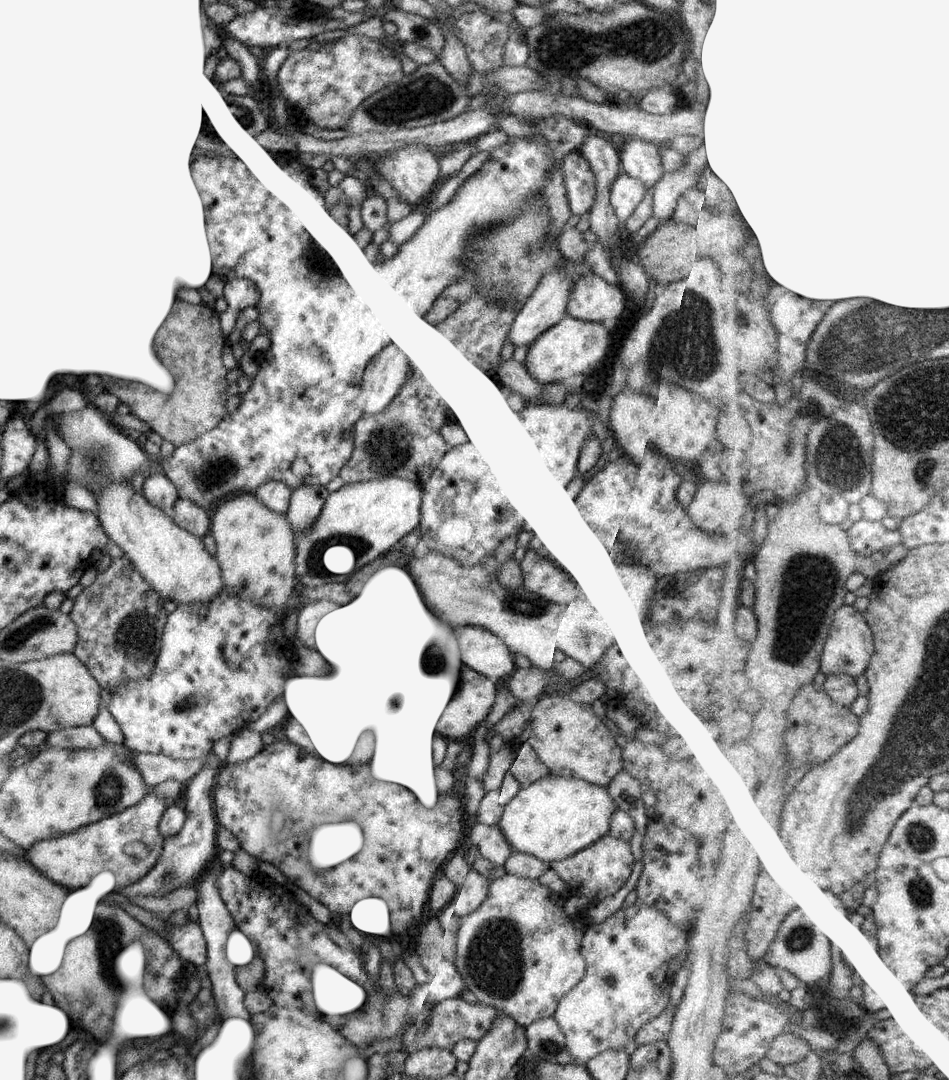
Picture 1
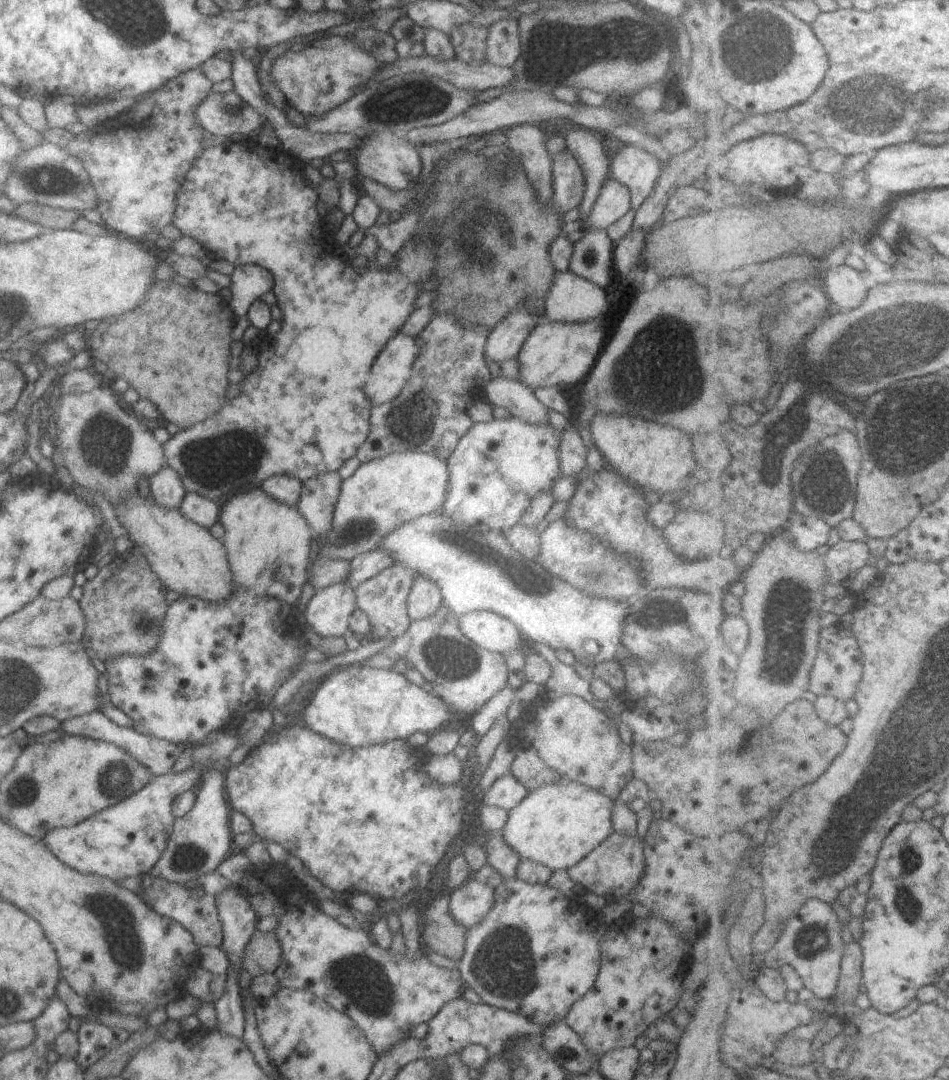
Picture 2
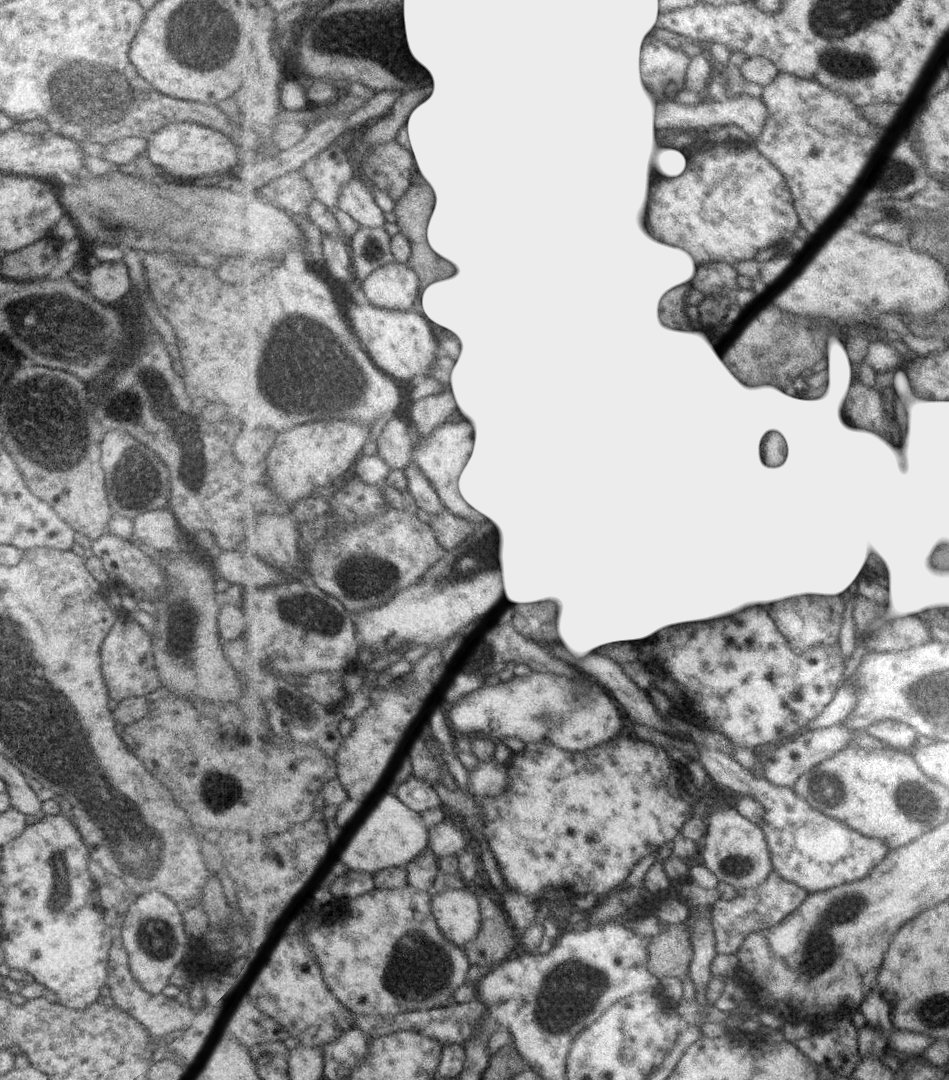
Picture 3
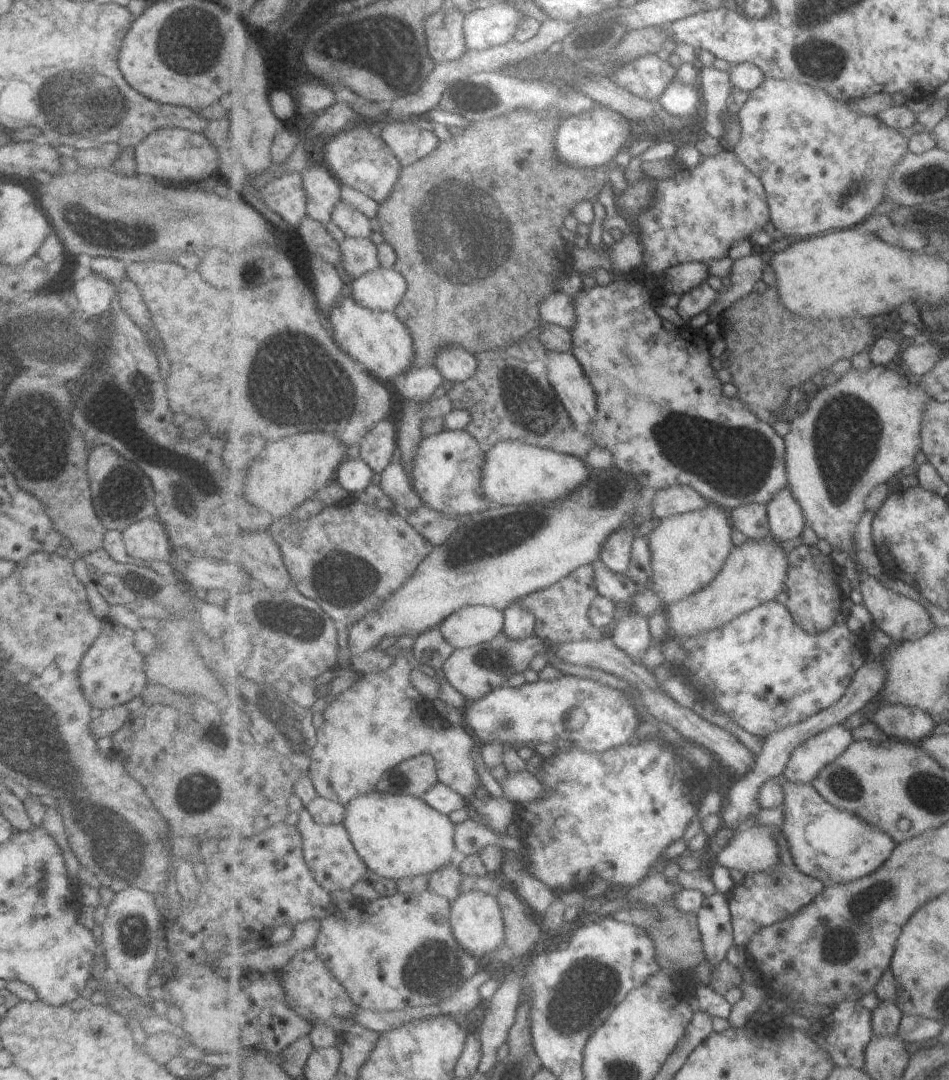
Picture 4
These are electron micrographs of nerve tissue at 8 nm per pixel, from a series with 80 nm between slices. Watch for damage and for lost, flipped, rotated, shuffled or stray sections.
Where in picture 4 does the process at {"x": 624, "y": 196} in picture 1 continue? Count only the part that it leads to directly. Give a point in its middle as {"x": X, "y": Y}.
{"x": 356, "y": 225}

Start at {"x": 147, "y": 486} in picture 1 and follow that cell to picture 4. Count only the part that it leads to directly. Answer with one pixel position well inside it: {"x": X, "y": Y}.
{"x": 786, "y": 519}

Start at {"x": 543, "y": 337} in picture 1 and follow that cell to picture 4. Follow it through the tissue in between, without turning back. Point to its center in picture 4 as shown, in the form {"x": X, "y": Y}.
{"x": 380, "y": 342}

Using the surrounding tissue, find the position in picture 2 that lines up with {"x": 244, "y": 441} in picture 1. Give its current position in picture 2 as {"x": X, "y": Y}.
{"x": 253, "y": 426}

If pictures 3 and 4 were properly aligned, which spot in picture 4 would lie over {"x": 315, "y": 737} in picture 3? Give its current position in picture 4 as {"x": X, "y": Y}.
{"x": 292, "y": 738}

